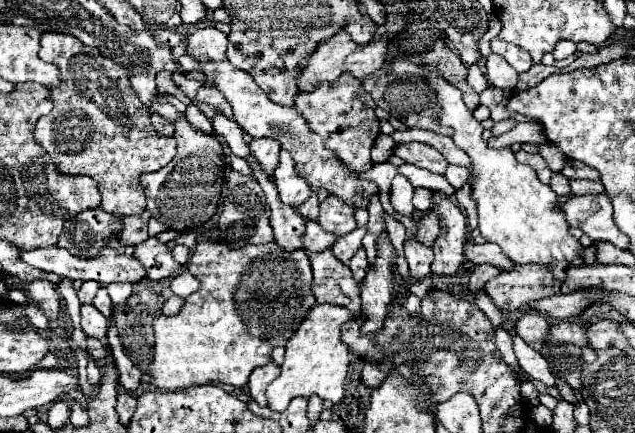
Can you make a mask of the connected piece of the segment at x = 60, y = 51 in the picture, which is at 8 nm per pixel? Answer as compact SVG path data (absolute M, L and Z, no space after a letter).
M46 32L40 40L40 58L56 64L60 70L60 84L52 88L52 102L54 108L50 116L42 116L36 124L36 140L44 146L44 150L50 154L54 166L62 174L86 174L92 180L96 180L102 204L100 208L110 214L142 214L146 210L146 196L140 186L140 176L144 172L154 172L162 166L166 166L174 154L176 154L176 142L174 136L162 136L154 130L150 112L140 102L136 92L130 86L130 72L110 58L102 56L96 48L84 46L78 38L70 34L58 34L58 32Z

